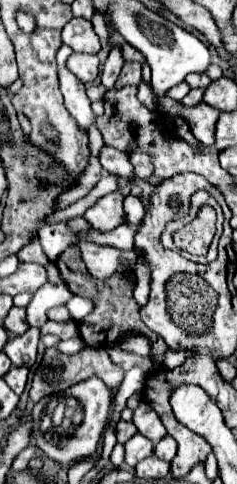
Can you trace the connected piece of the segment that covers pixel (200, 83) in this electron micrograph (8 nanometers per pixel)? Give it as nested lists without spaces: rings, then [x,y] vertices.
[[[191,73],[185,77],[185,81],[189,87],[201,87],[201,89],[205,89],[211,83],[211,79],[205,73]]]

